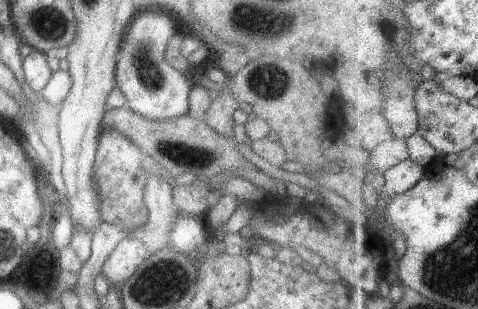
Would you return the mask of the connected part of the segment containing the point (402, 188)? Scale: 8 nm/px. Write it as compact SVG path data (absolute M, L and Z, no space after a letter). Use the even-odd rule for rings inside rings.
M412 158L403 160L386 172L385 188L383 194L388 196L402 195L413 188L425 174L426 168L413 162Z

